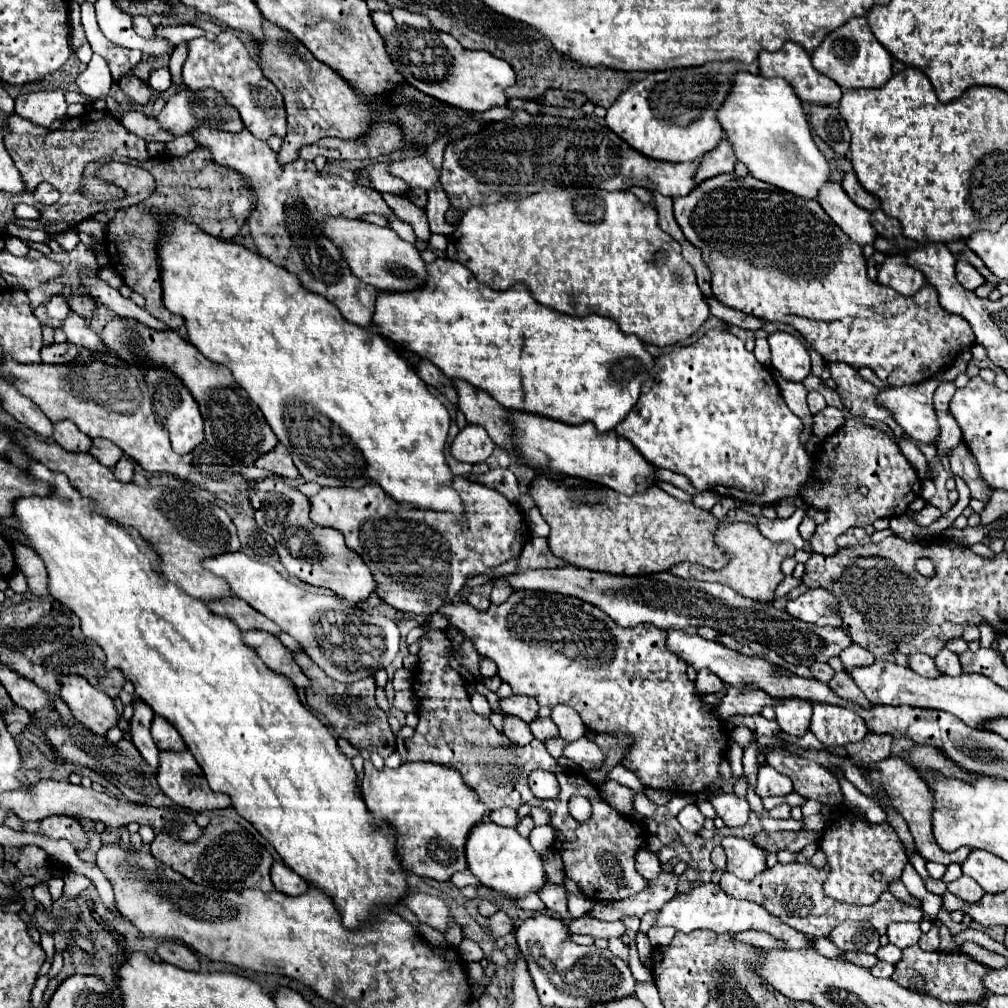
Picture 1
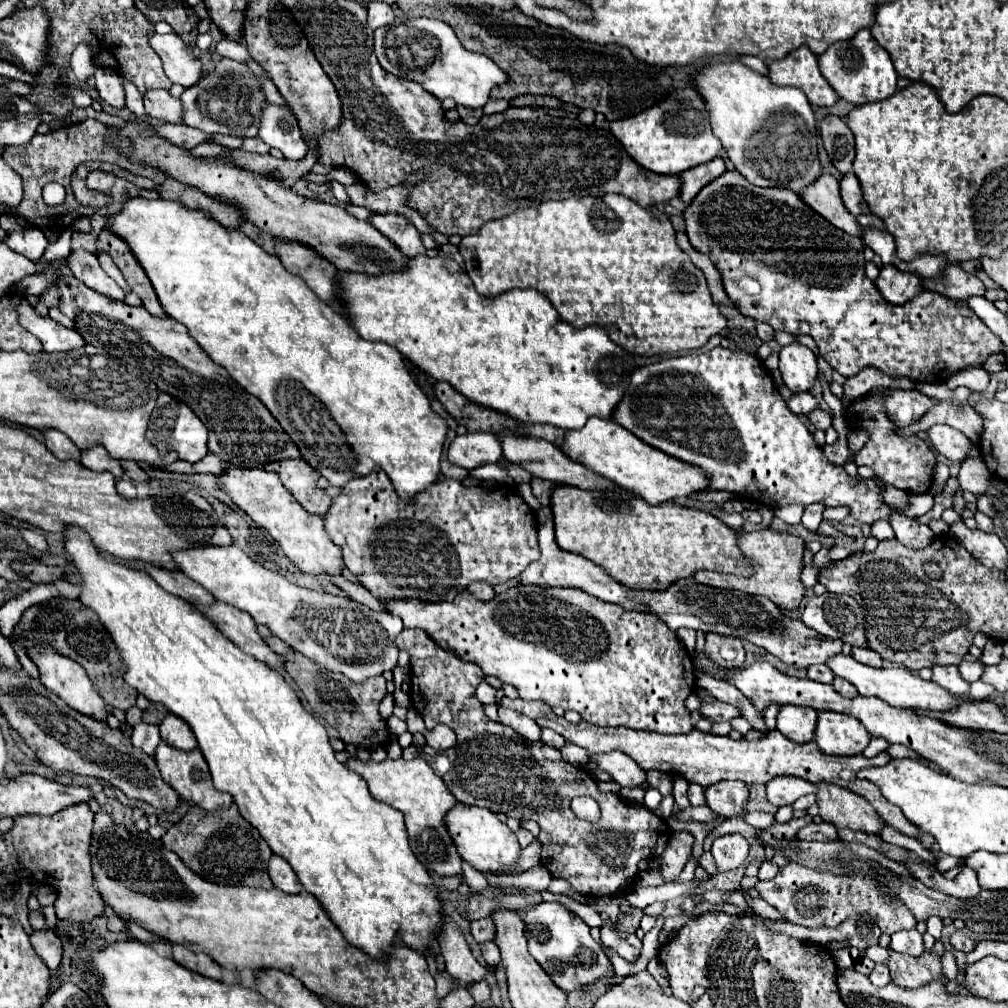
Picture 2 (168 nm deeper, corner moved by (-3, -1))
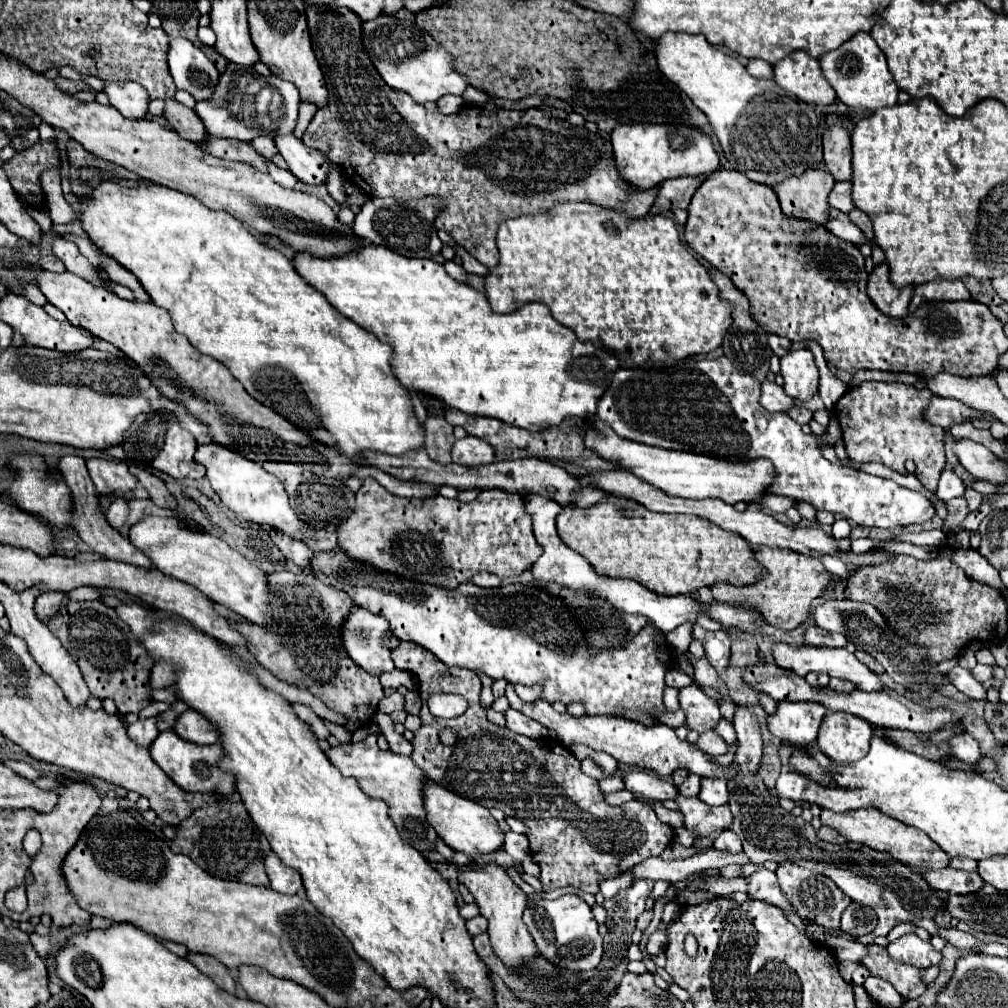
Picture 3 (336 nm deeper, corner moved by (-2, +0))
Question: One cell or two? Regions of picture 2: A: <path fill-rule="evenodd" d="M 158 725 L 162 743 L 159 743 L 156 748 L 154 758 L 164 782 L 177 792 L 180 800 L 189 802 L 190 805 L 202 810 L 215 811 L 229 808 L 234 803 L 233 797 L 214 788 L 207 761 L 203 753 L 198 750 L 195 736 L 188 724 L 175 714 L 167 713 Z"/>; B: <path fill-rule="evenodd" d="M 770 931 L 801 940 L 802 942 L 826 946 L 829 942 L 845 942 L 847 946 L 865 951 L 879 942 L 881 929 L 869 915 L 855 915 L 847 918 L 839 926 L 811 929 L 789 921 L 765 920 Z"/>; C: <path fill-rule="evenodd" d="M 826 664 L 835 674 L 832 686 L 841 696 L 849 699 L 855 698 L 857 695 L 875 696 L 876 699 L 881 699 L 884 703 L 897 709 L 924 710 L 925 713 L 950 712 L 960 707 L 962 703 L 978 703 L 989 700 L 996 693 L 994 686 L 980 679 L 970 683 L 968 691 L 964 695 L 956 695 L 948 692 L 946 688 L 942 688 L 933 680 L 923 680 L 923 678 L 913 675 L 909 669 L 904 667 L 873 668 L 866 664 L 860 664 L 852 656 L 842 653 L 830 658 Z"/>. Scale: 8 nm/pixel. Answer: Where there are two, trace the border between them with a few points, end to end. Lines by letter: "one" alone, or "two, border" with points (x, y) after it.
A: two, border (162, 743), (167, 743), (184, 750), (197, 749)
B: one
C: two, border (835, 677), (839, 676), (845, 679), (859, 694)

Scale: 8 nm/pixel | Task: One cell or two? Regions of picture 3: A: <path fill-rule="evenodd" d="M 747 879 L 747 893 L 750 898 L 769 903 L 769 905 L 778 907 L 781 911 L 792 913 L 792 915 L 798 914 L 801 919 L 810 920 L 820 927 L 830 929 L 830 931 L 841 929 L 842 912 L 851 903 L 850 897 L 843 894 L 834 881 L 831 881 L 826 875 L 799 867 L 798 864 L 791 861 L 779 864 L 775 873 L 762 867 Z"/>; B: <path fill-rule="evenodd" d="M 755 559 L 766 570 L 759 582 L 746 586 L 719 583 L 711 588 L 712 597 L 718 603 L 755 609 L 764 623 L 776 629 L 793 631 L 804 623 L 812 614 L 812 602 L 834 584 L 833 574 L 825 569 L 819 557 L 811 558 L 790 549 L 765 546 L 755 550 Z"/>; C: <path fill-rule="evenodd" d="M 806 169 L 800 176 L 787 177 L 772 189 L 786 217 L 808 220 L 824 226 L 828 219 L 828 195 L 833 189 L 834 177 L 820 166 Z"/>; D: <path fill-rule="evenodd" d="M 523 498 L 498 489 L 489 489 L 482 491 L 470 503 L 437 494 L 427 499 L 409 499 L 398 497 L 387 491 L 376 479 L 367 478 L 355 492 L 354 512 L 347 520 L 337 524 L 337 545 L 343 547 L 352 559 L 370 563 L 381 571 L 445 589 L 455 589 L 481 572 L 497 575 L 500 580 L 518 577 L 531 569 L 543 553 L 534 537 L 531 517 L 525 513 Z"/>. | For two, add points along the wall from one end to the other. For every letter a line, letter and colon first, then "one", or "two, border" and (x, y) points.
A: two, border (775, 873), (778, 885), (788, 901), (797, 910), (797, 913)
B: one
C: one
D: one

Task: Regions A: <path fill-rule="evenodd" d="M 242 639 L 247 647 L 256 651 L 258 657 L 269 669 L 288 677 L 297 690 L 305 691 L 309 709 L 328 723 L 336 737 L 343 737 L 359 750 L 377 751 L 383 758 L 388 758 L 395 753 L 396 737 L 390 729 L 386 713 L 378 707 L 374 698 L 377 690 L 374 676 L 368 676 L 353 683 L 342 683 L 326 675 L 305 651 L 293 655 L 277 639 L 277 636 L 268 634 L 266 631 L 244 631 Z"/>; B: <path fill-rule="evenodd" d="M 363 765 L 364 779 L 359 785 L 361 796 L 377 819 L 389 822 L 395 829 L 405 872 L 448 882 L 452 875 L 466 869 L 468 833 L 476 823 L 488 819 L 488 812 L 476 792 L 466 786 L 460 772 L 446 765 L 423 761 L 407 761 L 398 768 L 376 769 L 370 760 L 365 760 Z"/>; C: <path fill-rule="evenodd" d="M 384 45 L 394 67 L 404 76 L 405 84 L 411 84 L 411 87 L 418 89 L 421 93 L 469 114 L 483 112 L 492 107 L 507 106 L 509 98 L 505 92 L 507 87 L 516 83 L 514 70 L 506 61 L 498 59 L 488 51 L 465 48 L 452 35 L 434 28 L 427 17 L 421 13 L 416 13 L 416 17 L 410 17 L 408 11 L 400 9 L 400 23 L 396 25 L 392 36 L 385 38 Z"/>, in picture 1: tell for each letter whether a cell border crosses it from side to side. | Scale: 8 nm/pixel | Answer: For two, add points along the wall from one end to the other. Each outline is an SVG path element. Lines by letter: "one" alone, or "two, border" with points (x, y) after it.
A: two, border (293, 655), (295, 663), (308, 679), (308, 685), (304, 690)
B: one
C: one

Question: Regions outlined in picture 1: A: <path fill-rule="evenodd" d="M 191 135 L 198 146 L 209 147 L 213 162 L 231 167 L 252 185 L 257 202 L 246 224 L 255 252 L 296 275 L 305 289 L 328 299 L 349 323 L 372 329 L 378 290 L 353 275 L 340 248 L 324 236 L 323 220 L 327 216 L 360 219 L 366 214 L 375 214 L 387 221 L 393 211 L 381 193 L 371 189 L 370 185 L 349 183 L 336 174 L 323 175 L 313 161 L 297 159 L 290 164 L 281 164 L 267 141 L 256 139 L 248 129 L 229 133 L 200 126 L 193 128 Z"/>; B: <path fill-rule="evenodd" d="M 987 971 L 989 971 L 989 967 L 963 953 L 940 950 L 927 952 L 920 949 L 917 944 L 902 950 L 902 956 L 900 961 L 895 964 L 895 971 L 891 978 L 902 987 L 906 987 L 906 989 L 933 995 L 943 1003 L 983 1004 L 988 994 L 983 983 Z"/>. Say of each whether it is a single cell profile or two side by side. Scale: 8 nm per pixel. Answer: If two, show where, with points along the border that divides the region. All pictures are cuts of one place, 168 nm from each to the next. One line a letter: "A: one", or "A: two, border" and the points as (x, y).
A: one
B: one

